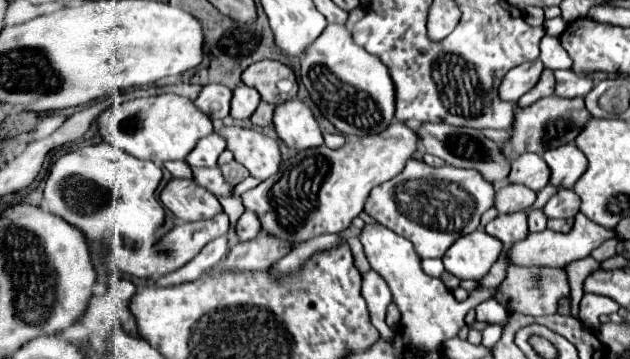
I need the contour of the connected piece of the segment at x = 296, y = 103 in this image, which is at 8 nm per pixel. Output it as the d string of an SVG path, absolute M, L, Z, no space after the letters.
M299 98L275 106L273 124L277 128L277 136L291 150L299 152L323 144L323 136L313 112Z

